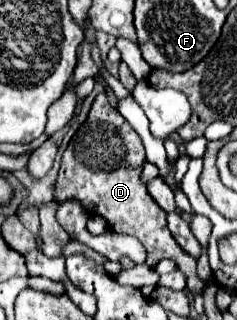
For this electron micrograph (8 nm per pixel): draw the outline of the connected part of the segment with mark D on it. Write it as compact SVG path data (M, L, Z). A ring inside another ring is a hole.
M105 93L97 95L81 133L83 135L73 135L67 151L63 153L55 183L55 201L65 203L69 199L77 199L89 215L103 217L111 231L137 237L147 249L147 265L151 269L155 269L161 259L175 259L179 269L187 275L187 287L193 293L203 291L205 283L199 281L195 273L197 259L185 253L173 239L171 231L167 229L167 213L153 201L147 185L141 181L145 161L141 137L115 109L111 109Z

